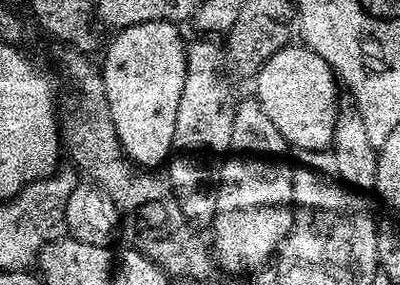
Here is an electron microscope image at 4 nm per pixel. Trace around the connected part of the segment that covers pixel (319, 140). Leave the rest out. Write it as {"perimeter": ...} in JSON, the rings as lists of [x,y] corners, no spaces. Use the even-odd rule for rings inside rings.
{"perimeter":[[[290,44],[262,64],[255,75],[256,82],[256,101],[260,102],[290,147],[298,146],[304,152],[325,152],[332,147],[339,117],[339,78],[327,60],[323,60],[323,56],[303,44]]]}

